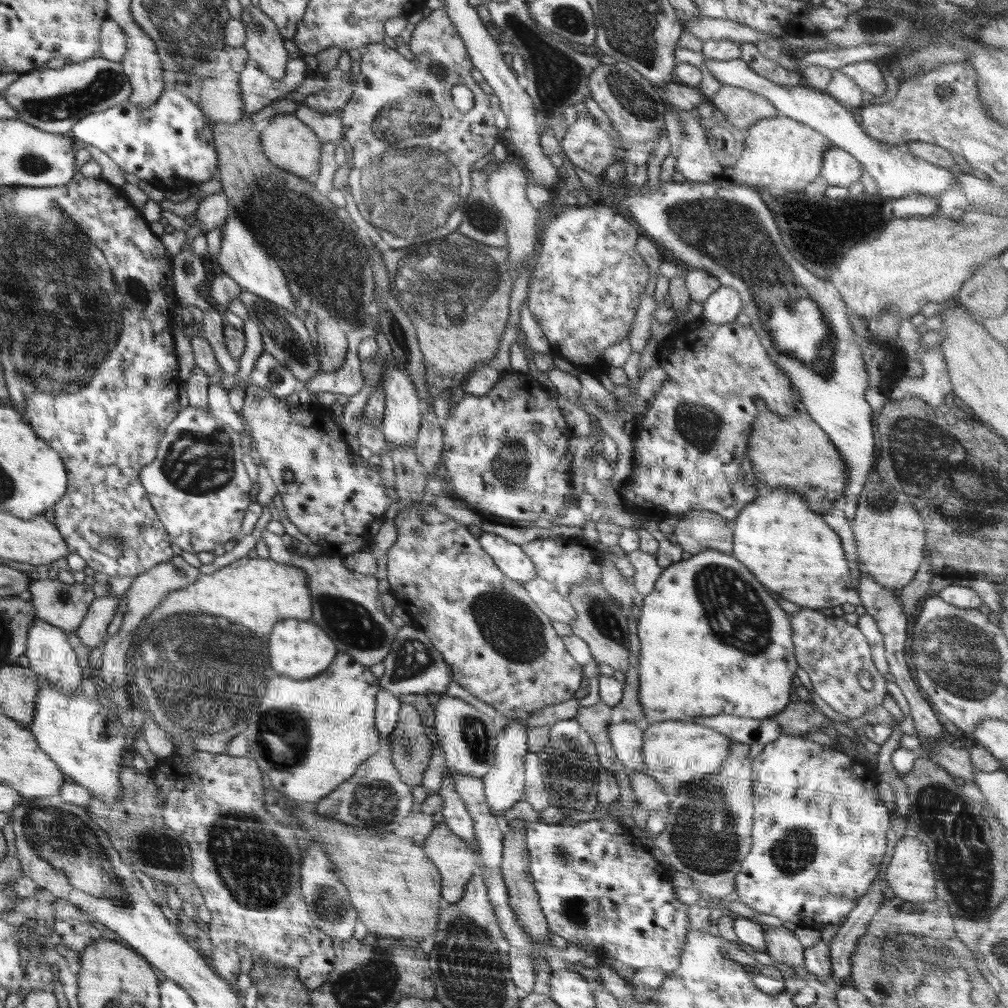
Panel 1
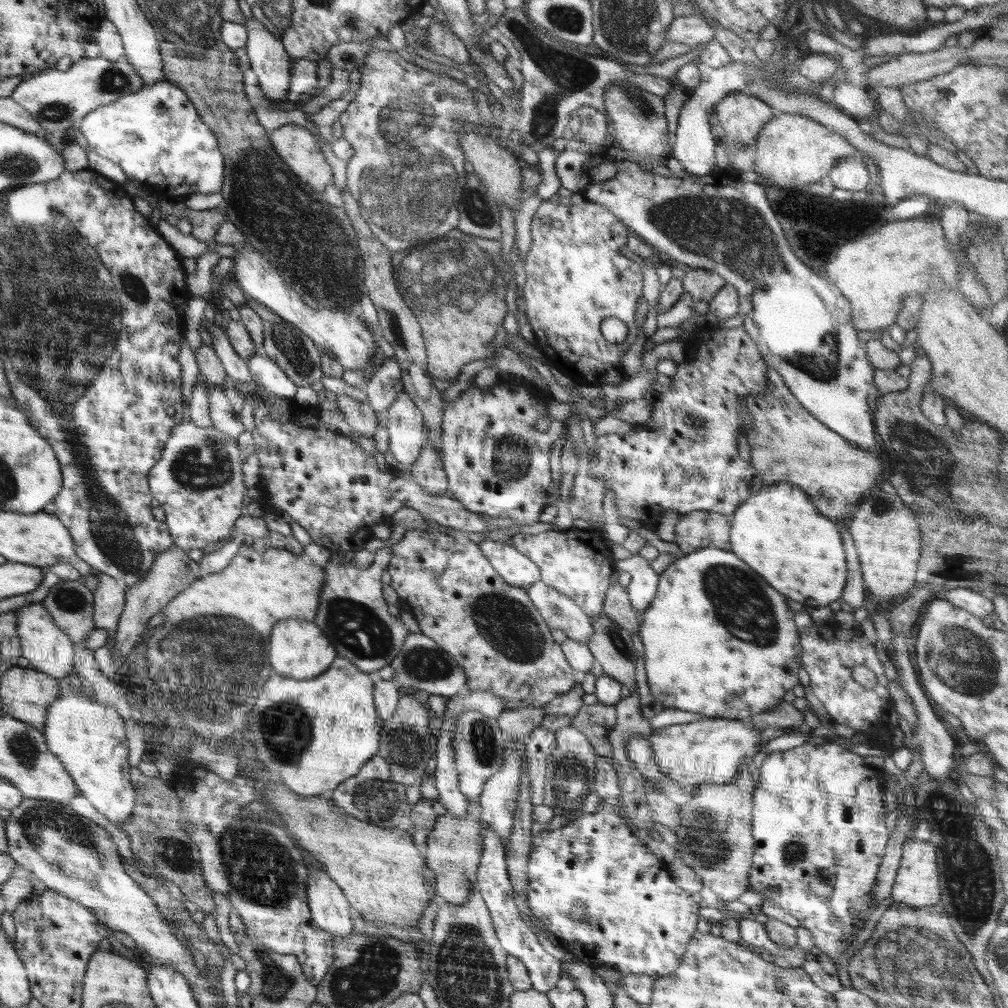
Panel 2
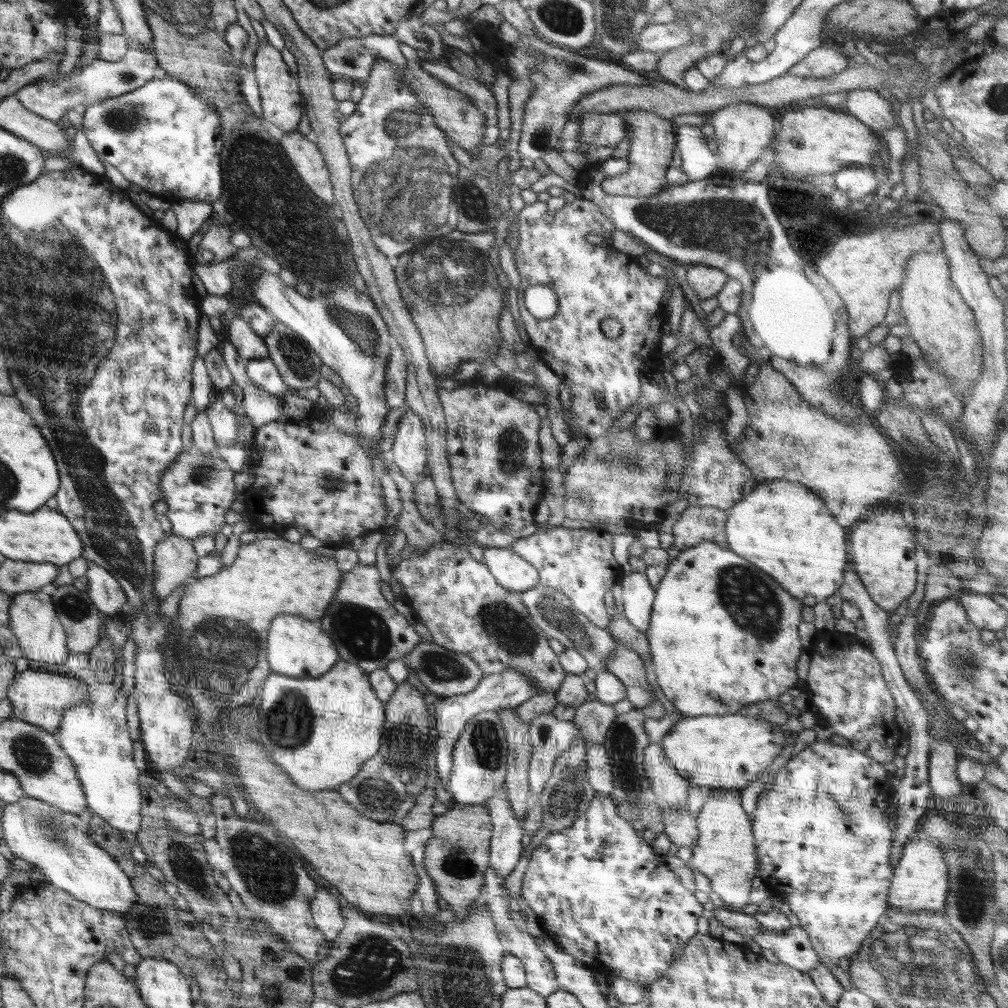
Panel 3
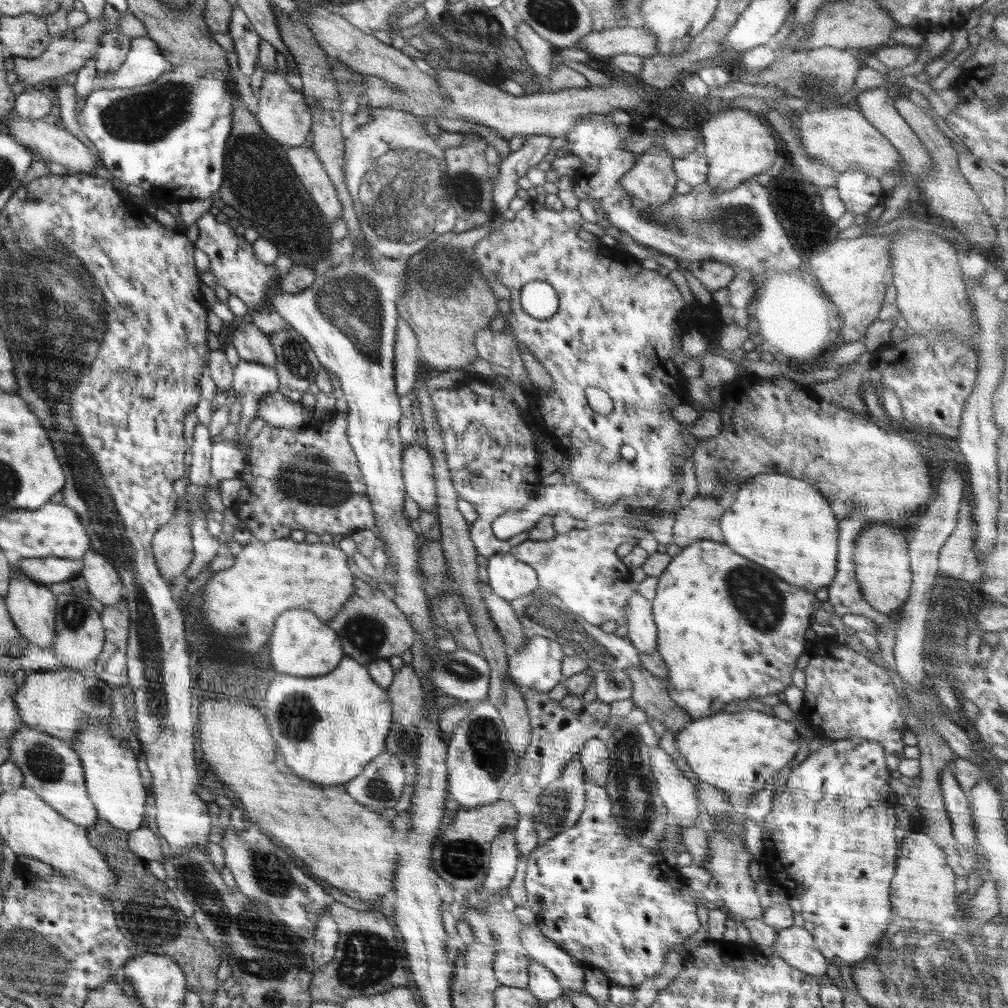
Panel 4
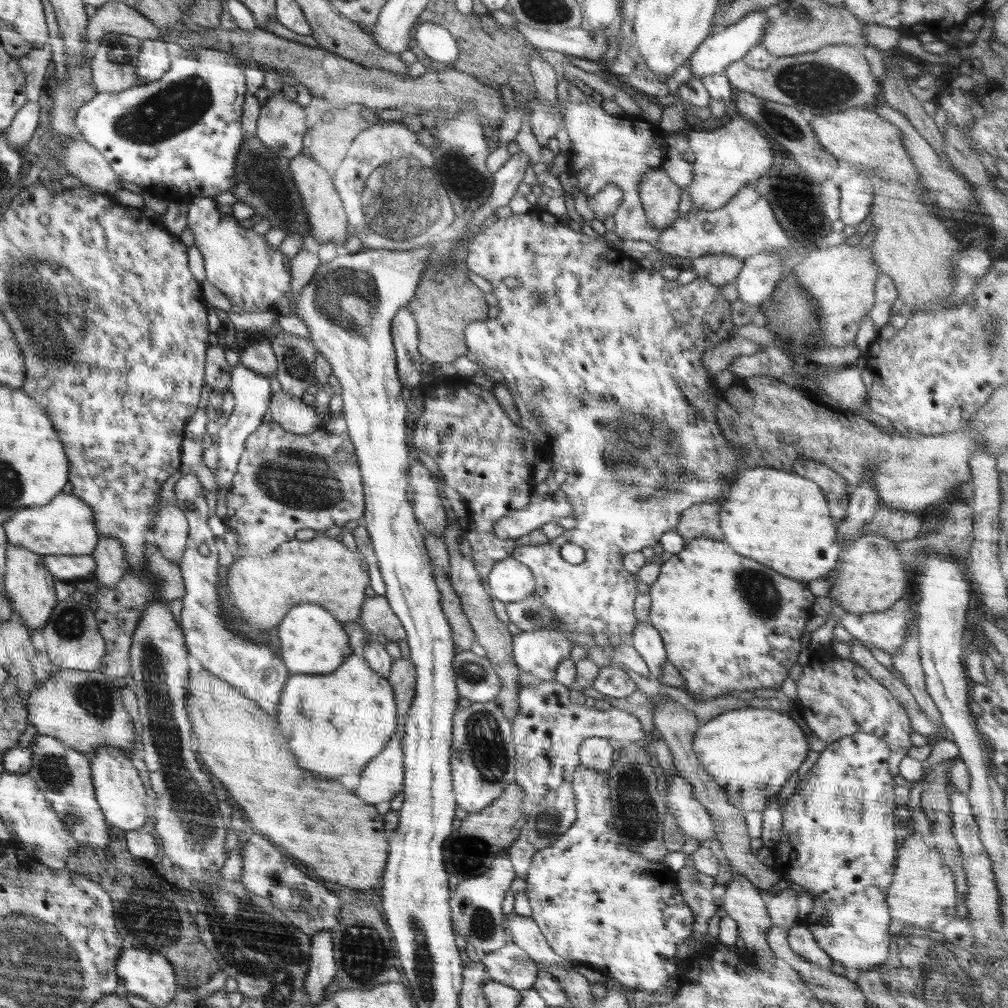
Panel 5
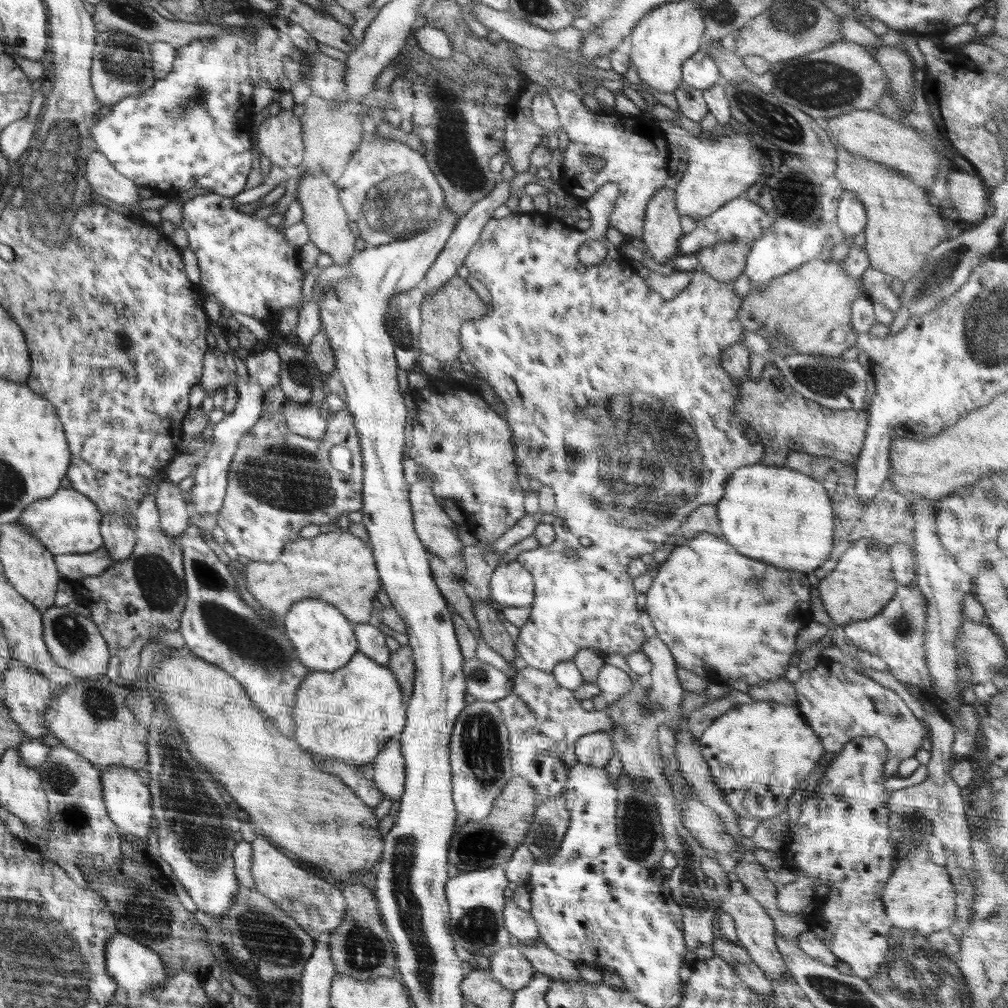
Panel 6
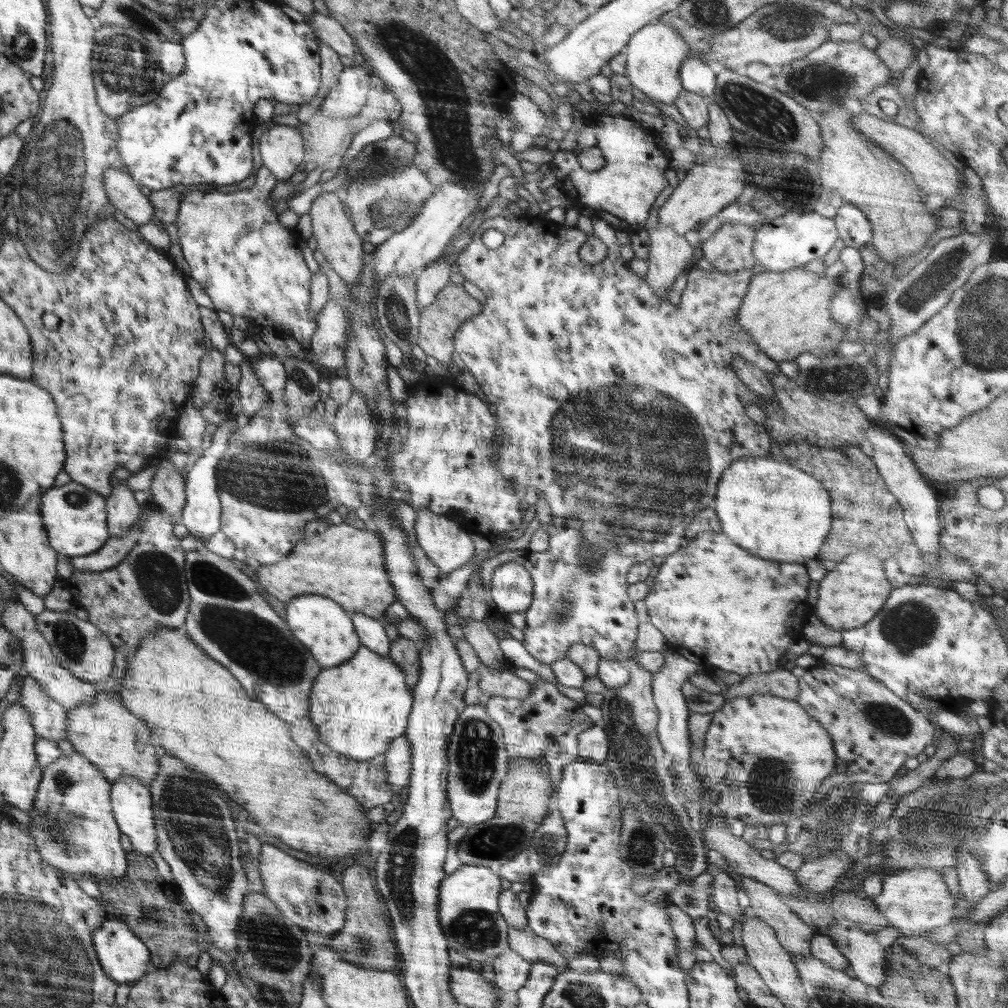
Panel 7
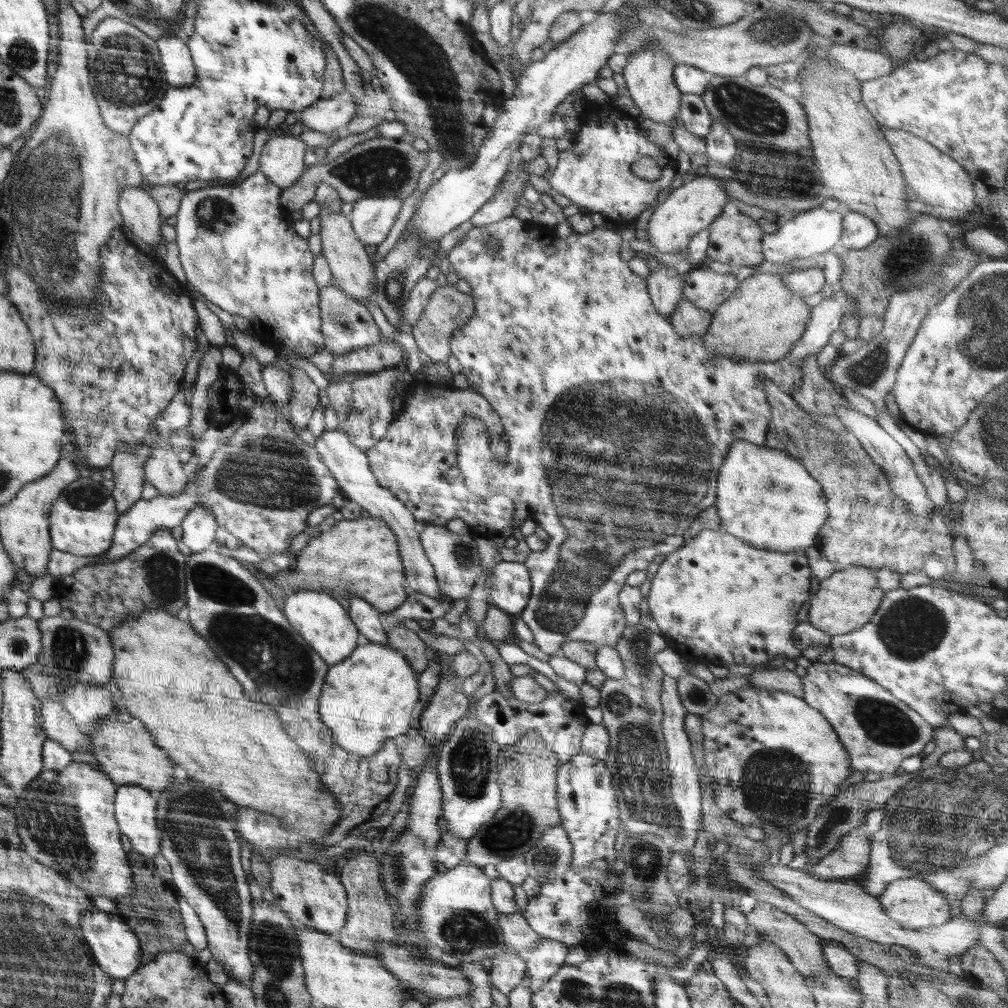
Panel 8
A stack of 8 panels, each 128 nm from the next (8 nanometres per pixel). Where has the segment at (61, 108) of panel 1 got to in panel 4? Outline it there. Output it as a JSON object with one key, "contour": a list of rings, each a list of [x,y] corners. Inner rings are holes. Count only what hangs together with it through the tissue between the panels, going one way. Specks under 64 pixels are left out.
{"contour":[[[147,36],[133,38],[131,40],[131,48],[129,54],[126,56],[126,60],[122,63],[121,68],[118,68],[116,72],[112,72],[112,75],[98,75],[95,79],[95,84],[100,84],[100,89],[126,89],[135,88],[136,86],[146,85],[150,82],[157,80],[162,74],[166,73],[172,64],[170,60],[166,59],[166,56],[162,55],[162,49]],[[19,88],[15,106],[15,116],[23,120],[46,119],[51,113],[51,107],[57,104],[52,92],[45,95],[35,89],[26,91]]]}

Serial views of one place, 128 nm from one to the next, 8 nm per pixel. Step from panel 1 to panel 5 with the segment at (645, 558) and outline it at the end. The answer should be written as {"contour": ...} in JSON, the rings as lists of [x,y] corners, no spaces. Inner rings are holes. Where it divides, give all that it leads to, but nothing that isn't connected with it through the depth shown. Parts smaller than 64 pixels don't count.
{"contour":[[[639,621],[637,628],[629,643],[646,661],[651,677],[654,679],[662,676],[662,666],[666,660],[666,649],[660,634],[651,626],[650,622]]]}

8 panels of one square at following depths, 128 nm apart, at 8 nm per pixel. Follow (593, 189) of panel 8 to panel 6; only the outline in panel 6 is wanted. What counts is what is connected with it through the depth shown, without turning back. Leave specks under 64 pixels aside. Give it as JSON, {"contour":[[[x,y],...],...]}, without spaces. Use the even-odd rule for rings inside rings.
{"contour":[[[553,87],[549,94],[557,111],[559,124],[570,139],[570,144],[563,153],[564,163],[557,190],[587,200],[603,184],[616,182],[619,193],[609,215],[609,227],[620,231],[628,240],[642,238],[646,206],[654,192],[665,186],[669,176],[669,148],[661,124],[648,121],[640,115],[633,119],[616,112],[610,113],[610,116],[593,114],[584,107],[582,96],[577,91]],[[586,156],[604,158],[604,168],[590,170],[584,162]]]}

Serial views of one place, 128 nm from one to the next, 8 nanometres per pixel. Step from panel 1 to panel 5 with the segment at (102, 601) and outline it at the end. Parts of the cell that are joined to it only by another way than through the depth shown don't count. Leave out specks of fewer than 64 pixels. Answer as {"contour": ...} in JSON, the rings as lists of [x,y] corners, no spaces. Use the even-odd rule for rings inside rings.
{"contour":[[[114,535],[100,536],[98,547],[90,554],[98,562],[97,571],[94,572],[92,577],[98,580],[100,586],[113,588],[129,570],[124,545]]]}

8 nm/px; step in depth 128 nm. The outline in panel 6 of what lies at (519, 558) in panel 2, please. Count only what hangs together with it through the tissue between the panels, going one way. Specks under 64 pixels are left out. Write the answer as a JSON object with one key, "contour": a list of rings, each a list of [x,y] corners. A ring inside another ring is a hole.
{"contour":[[[516,560],[497,566],[489,588],[491,602],[499,609],[531,607],[533,604],[535,593],[532,576]]]}

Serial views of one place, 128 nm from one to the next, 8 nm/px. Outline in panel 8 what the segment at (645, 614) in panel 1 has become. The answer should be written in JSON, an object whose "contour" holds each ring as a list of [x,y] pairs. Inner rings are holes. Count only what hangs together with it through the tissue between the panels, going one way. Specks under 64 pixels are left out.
{"contour":[[[724,528],[703,530],[688,544],[666,555],[666,560],[652,578],[646,602],[667,647],[673,648],[681,657],[694,663],[717,664],[731,669],[737,664],[763,669],[776,656],[786,656],[790,660],[801,656],[801,650],[794,647],[792,632],[798,624],[798,611],[804,602],[811,599],[812,575],[804,550],[762,550],[742,542],[736,536],[730,536],[724,532]]]}

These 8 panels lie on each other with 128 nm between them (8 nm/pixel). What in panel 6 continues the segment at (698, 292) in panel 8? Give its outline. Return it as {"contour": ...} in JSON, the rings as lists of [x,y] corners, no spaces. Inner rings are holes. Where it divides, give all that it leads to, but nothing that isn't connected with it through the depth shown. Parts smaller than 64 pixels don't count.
{"contour":[[[610,182],[603,184],[598,192],[585,200],[584,208],[588,210],[589,220],[592,222],[592,226],[588,230],[568,227],[547,213],[541,213],[537,210],[531,213],[512,214],[507,218],[502,218],[502,220],[492,218],[485,223],[484,229],[466,255],[463,264],[471,276],[474,276],[478,282],[482,282],[488,288],[488,292],[492,296],[490,303],[492,309],[486,313],[486,316],[465,322],[460,329],[459,342],[462,350],[466,352],[468,360],[470,360],[467,368],[484,378],[506,406],[505,419],[512,430],[514,446],[516,446],[514,456],[516,456],[518,472],[528,474],[530,478],[542,482],[544,486],[550,486],[554,492],[556,505],[554,514],[558,516],[556,540],[554,539],[552,544],[544,546],[542,549],[524,551],[516,558],[516,561],[523,568],[526,568],[527,572],[530,572],[535,596],[530,607],[527,624],[519,628],[520,635],[515,648],[518,649],[518,653],[522,657],[522,663],[547,673],[551,673],[554,666],[560,661],[572,660],[572,657],[581,648],[601,650],[603,656],[618,654],[622,658],[641,650],[640,647],[645,644],[645,637],[639,622],[639,610],[636,607],[638,595],[633,588],[634,579],[627,574],[630,562],[664,548],[666,540],[676,536],[676,532],[679,533],[682,524],[686,522],[684,518],[690,516],[690,512],[705,504],[715,505],[722,499],[724,485],[734,474],[734,471],[746,465],[760,463],[764,453],[764,445],[760,442],[758,432],[754,431],[752,427],[745,426],[744,419],[734,417],[734,413],[732,413],[732,406],[738,400],[740,380],[729,375],[721,364],[722,352],[726,348],[730,348],[738,342],[744,344],[742,340],[744,340],[745,328],[737,317],[738,308],[740,308],[743,299],[734,291],[733,281],[718,281],[710,276],[710,273],[696,269],[691,283],[676,298],[664,300],[658,292],[646,284],[644,278],[632,278],[632,270],[626,270],[624,254],[620,255],[620,250],[616,252],[617,246],[606,238],[609,229],[609,215],[612,213],[616,199],[618,199],[618,193],[618,184]],[[590,239],[602,242],[608,248],[608,252],[600,264],[592,264],[590,268],[585,268],[578,260],[577,254],[580,245]],[[568,548],[572,548],[576,552],[578,556],[576,561],[566,558]]]}

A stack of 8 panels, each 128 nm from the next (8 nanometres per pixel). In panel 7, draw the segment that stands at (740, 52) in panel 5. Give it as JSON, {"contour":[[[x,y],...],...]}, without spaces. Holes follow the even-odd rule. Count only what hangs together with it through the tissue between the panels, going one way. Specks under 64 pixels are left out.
{"contour":[[[698,56],[688,57],[679,70],[682,89],[710,98],[715,90],[717,70]]]}

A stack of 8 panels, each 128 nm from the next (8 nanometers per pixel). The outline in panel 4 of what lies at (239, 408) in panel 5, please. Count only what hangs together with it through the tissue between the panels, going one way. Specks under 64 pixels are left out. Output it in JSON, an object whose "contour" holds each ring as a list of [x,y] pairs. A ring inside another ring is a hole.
{"contour":[[[240,361],[233,368],[232,388],[236,401],[240,404],[240,421],[236,427],[236,438],[230,440],[238,444],[238,440],[248,432],[250,422],[258,418],[258,406],[264,396],[278,391],[280,384],[278,374],[274,367],[263,366],[259,363]]]}

